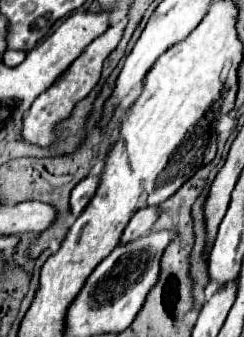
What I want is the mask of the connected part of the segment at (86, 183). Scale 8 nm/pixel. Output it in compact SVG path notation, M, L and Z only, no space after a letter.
M89 175L75 185L75 189L71 191L71 211L73 213L81 213L83 207L93 199L99 179L101 179L99 175Z

